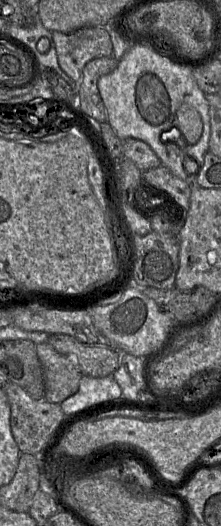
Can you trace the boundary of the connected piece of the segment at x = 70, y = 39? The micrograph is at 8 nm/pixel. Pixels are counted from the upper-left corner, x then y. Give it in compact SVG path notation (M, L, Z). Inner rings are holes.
M106 26L83 27L71 33L52 32L58 64L75 83L82 78L84 66L92 59L112 56L112 42Z

